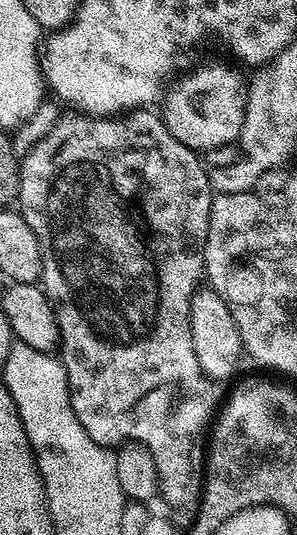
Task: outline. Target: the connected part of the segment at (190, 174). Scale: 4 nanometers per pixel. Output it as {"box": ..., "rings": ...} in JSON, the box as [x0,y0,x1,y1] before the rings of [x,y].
{"box":[17,107,216,515],"rings":[[[144,107],[126,115],[92,117],[75,111],[72,112],[72,117],[60,116],[47,135],[28,153],[22,154],[17,212],[25,219],[25,223],[29,223],[29,227],[33,227],[33,235],[37,235],[37,243],[41,247],[41,288],[51,306],[55,308],[55,318],[59,324],[57,353],[65,367],[69,399],[73,403],[73,415],[77,415],[77,423],[85,427],[85,435],[89,435],[89,439],[94,441],[112,441],[115,447],[126,442],[138,442],[147,448],[156,460],[158,492],[164,503],[179,513],[191,515],[199,508],[199,498],[203,491],[204,434],[208,432],[213,410],[216,408],[215,397],[211,394],[212,382],[204,376],[201,364],[197,363],[193,351],[193,338],[190,335],[190,303],[205,277],[203,252],[209,231],[213,190],[208,170],[200,154],[185,147],[181,139],[173,139],[162,116],[158,112],[151,112],[155,111]]]}

